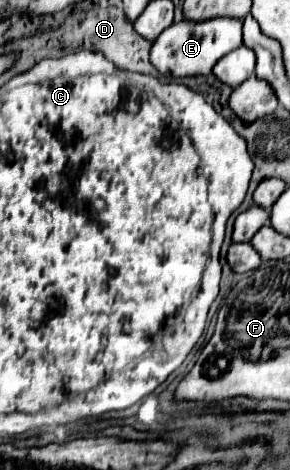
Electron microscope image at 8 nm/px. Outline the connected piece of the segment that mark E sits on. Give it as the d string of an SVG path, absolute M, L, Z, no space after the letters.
M215 17L207 21L179 21L167 27L153 43L151 49L151 63L159 69L159 73L171 73L173 77L187 77L187 75L209 75L215 63L243 45L243 21L231 17Z

